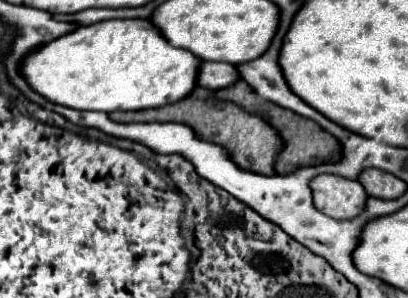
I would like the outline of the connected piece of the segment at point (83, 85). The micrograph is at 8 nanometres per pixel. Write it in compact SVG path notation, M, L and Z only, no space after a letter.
M117 19L101 21L97 25L79 27L53 43L37 49L23 63L27 83L53 103L79 111L139 111L177 103L185 99L197 85L197 65L201 59L187 49L173 47L149 19Z

